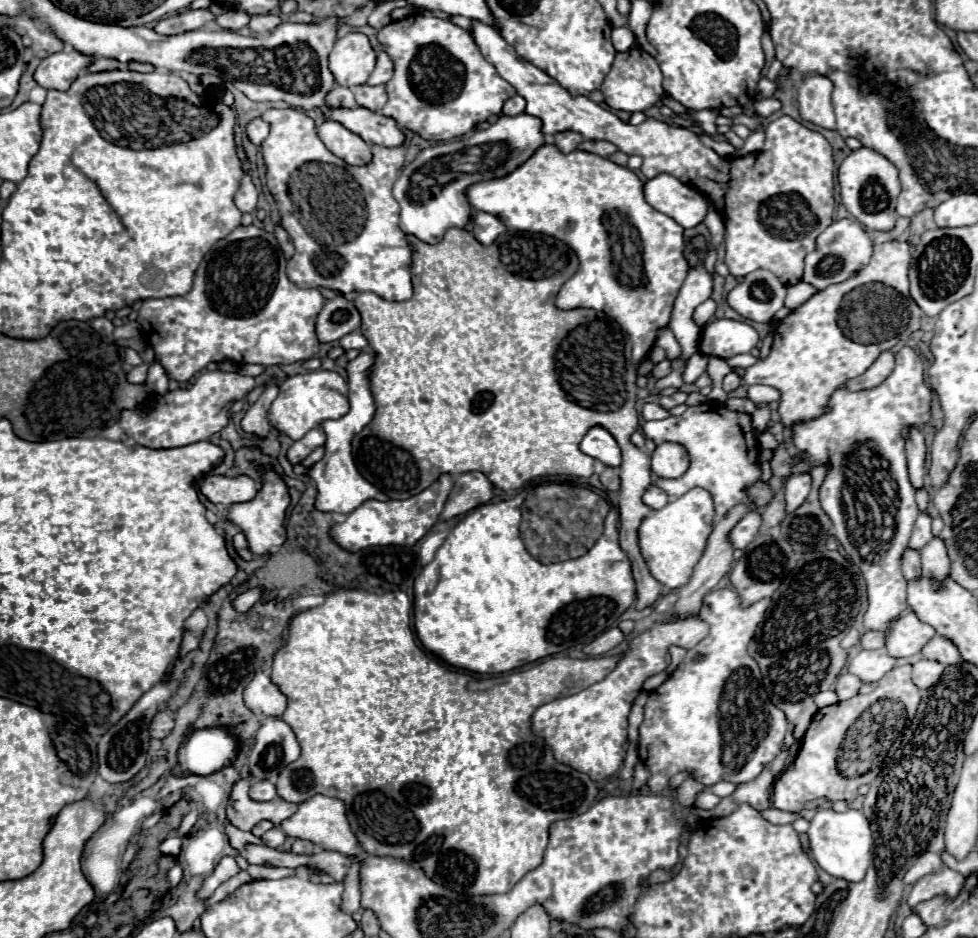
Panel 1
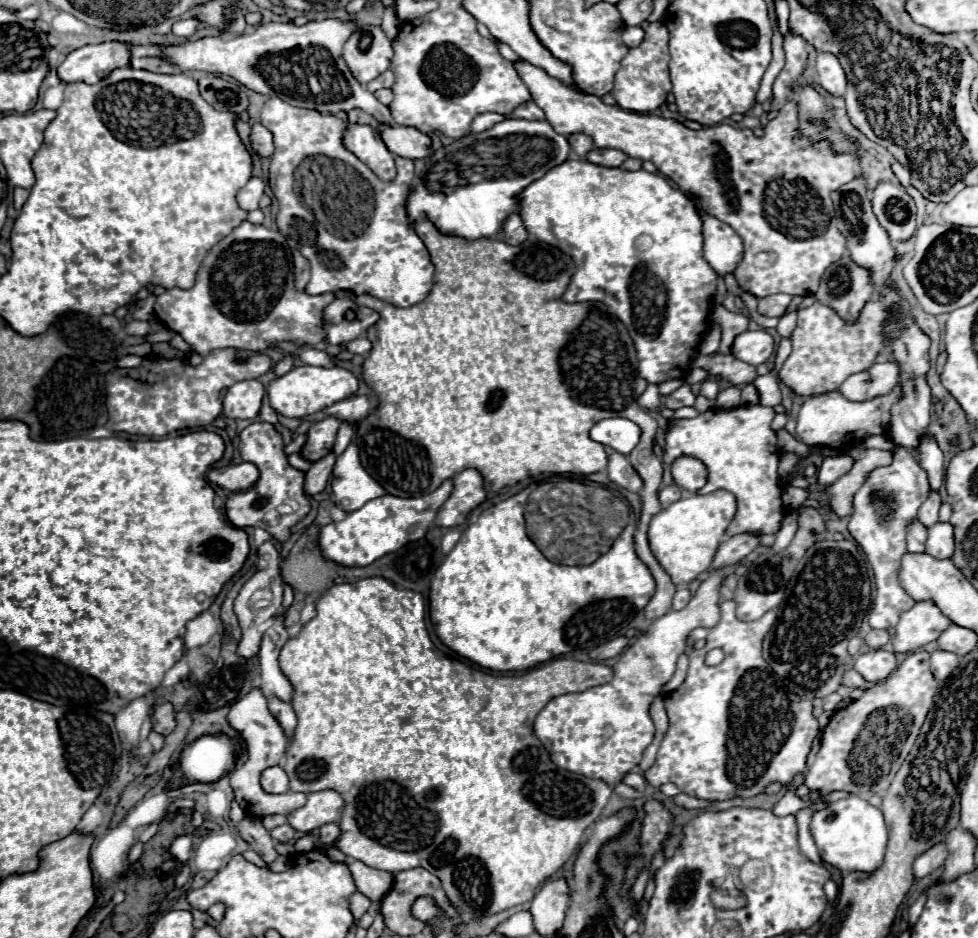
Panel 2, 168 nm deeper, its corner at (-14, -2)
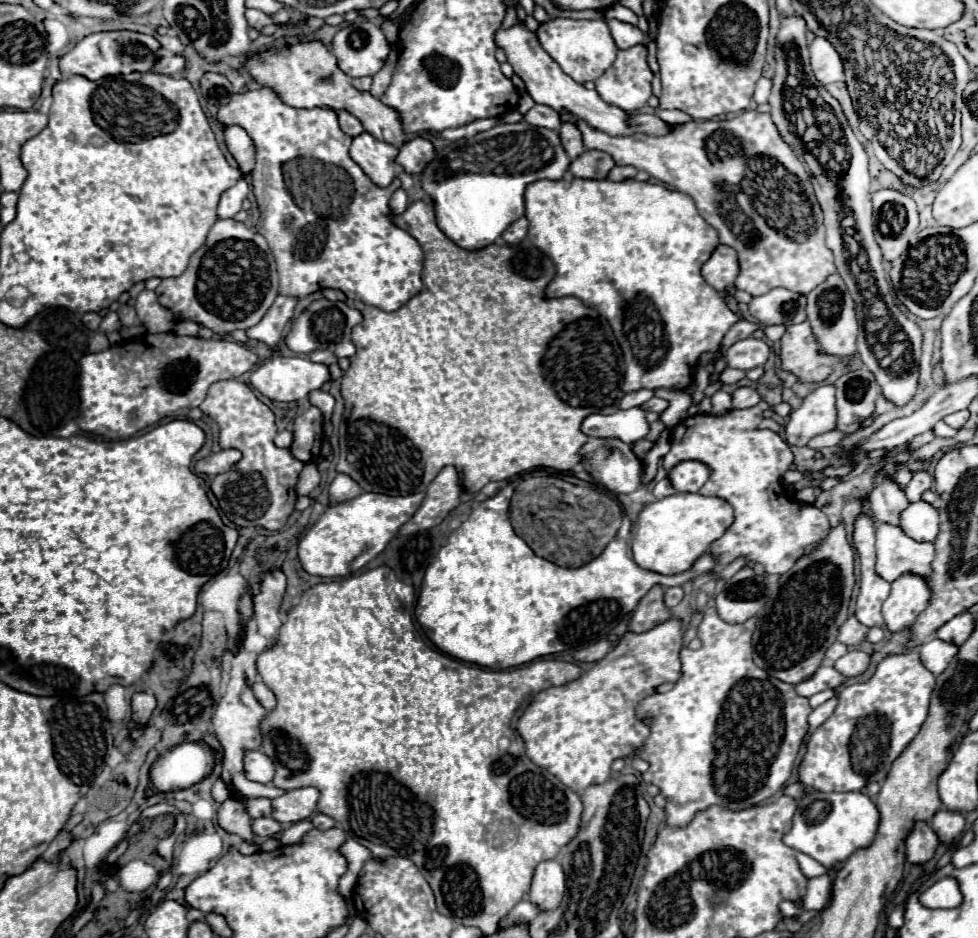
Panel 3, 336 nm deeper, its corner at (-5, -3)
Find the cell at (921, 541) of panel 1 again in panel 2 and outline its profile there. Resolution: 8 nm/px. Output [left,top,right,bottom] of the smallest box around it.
[918,491,940,529]

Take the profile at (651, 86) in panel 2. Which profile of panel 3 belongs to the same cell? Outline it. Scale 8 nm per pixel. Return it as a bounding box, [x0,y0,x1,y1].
[595,44,653,112]

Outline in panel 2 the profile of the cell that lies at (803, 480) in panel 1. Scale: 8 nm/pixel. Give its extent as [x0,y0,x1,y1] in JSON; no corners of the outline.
[816,455,852,485]

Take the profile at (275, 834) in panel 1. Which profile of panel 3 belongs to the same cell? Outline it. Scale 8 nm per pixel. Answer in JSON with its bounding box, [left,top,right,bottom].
[251,818,281,838]

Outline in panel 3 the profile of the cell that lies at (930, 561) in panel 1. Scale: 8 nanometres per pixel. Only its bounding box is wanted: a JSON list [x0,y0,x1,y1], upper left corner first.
[899,500,939,542]

